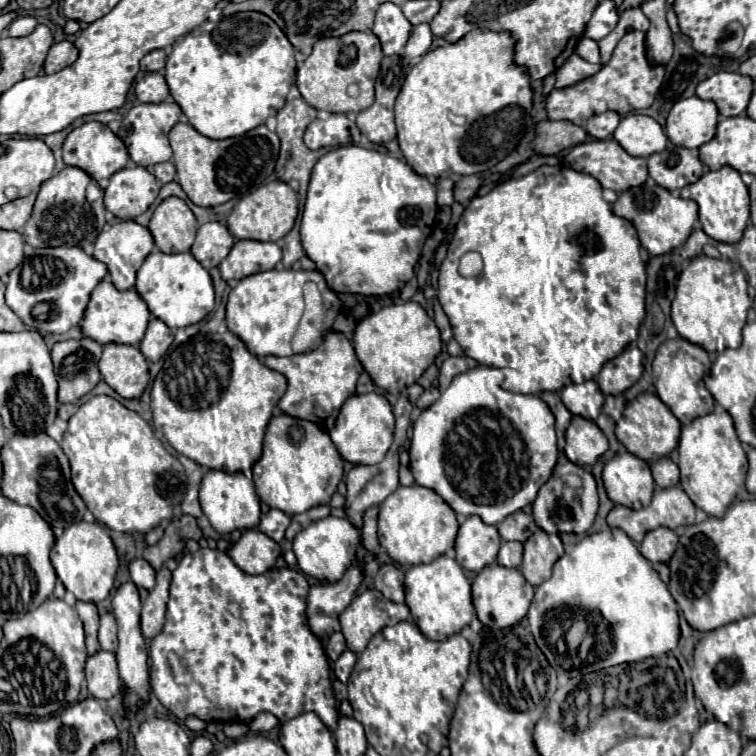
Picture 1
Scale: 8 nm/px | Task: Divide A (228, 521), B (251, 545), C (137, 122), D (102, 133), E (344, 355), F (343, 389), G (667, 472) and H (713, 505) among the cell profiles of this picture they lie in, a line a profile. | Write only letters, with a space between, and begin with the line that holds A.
A
B
C
D
E F
G
H

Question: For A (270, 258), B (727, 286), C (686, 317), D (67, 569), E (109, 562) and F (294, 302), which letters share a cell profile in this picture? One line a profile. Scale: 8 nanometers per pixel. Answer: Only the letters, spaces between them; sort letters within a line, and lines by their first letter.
A
B C
D E
F

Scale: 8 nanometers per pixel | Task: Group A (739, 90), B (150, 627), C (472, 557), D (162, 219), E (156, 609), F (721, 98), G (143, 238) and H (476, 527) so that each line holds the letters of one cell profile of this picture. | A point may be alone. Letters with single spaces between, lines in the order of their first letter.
A F
B E
C H
D
G

